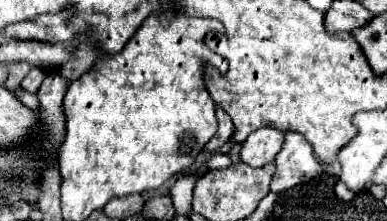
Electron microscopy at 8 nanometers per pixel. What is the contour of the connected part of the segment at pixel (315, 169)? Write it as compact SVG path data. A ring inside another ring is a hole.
M298 131L284 133L284 145L274 159L274 165L276 173L270 185L274 193L288 191L322 175L322 165L318 163L312 145Z

